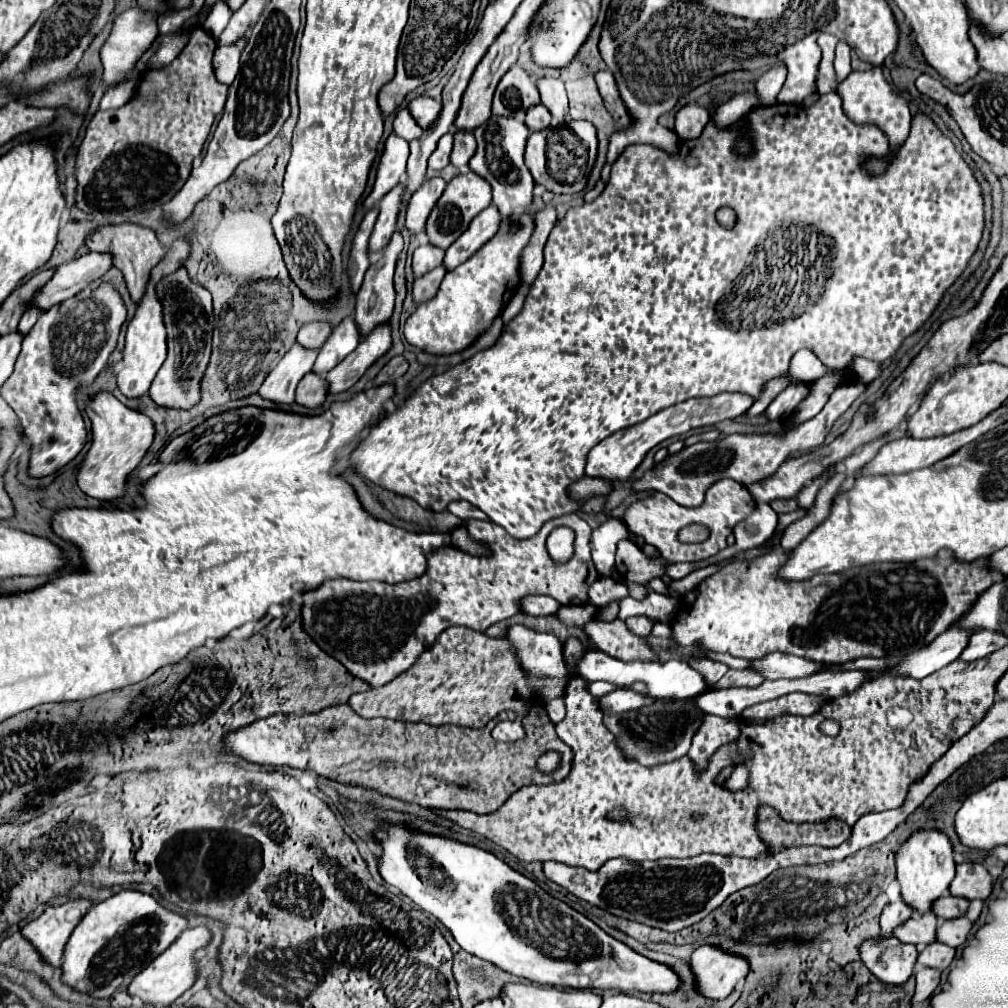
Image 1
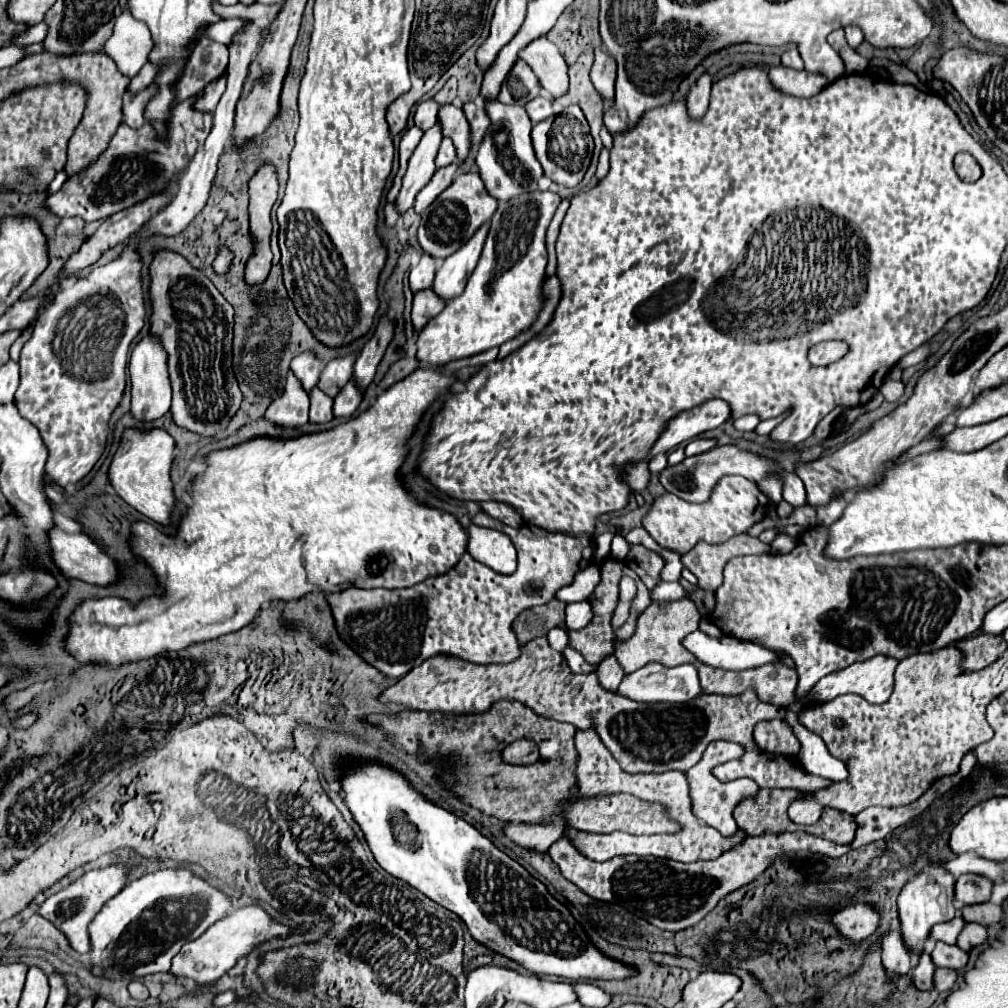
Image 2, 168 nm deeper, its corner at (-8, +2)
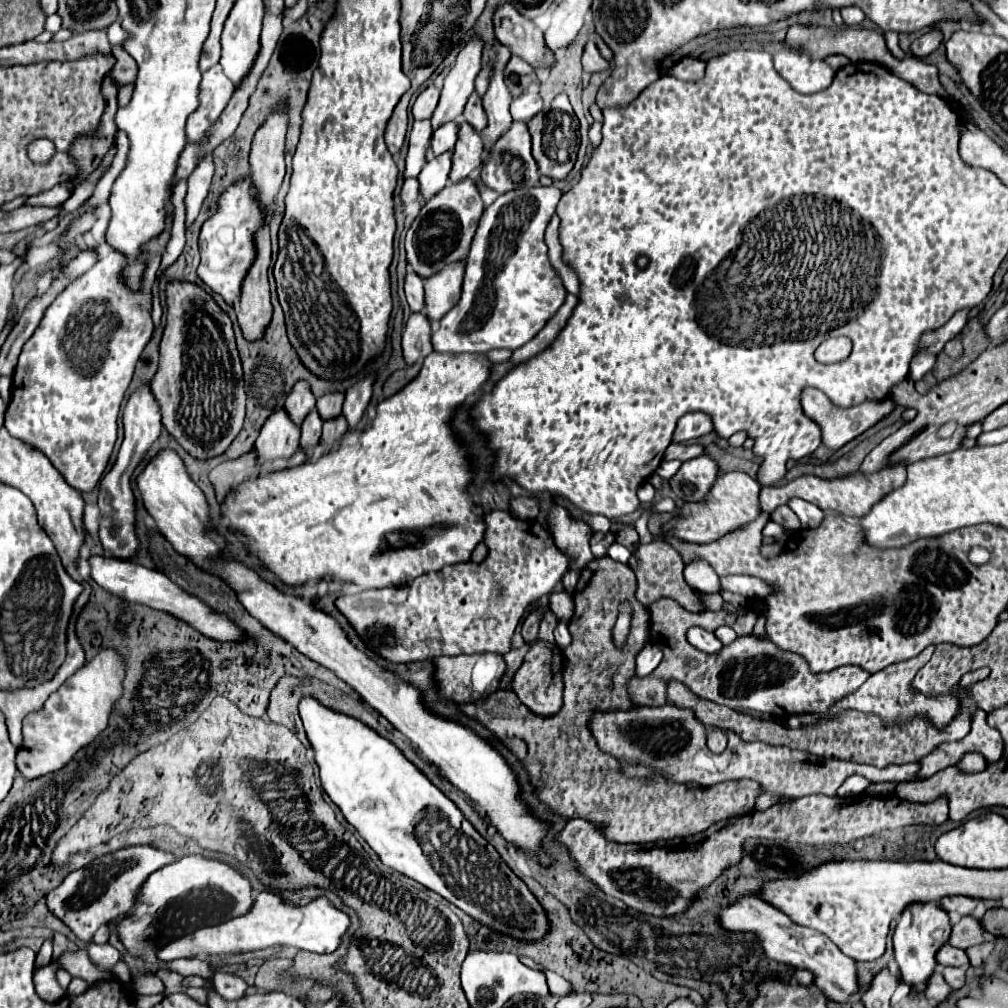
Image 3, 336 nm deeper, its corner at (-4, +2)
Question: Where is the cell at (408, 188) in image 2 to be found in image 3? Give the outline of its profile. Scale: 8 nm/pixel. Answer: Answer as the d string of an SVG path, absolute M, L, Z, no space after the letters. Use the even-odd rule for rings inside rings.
M478 38L470 40L456 58L454 68L444 80L444 88L440 94L440 102L430 118L432 130L440 128L450 120L462 120L462 110L468 96L474 92L474 78L480 72L482 58L482 42Z

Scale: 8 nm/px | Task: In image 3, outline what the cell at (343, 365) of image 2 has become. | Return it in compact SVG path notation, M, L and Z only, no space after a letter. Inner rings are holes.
M328 392L328 394L320 396L316 402L316 408L318 408L322 420L338 416L342 412L342 402L344 402L344 392Z

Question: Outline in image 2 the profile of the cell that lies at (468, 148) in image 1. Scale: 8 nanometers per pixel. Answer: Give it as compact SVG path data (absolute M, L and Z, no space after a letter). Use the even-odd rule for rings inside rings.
M480 100L466 102L462 106L462 110L464 110L466 118L470 120L470 128L472 128L472 136L474 136L474 148L476 148L476 146L480 146L488 126L490 126L490 118L488 118L488 114L486 114L486 110L484 110Z

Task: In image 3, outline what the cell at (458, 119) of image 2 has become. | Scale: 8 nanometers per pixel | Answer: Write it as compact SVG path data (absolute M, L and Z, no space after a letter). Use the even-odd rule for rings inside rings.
M460 122L458 124L458 142L452 154L452 182L460 182L470 176L472 170L476 170L482 164L482 140L470 128L470 124Z

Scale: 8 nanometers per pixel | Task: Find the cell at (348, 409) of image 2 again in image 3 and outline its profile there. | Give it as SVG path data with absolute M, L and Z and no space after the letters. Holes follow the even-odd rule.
M340 414L336 416L334 420L326 420L324 422L324 432L322 432L322 444L324 444L324 450L330 450L332 446L338 446L340 444L340 438L342 434L346 432L346 418Z

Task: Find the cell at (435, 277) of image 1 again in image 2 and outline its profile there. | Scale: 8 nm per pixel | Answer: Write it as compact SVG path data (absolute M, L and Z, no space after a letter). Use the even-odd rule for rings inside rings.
M428 288L426 292L418 292L414 294L414 304L412 304L412 326L414 326L414 334L418 334L428 320L432 320L434 316L438 316L438 312L442 312L442 308L446 306L444 300L440 300L432 288Z

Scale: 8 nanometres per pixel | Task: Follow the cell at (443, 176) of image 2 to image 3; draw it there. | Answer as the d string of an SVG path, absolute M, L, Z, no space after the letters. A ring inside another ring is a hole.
M444 152L426 162L426 168L422 168L422 172L416 176L424 200L430 200L448 184L450 168L452 168L452 152Z

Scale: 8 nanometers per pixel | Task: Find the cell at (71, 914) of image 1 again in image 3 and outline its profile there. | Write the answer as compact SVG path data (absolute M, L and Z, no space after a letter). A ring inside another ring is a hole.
M130 846L122 848L114 854L106 854L96 858L92 864L70 872L64 882L52 890L46 896L46 906L48 910L60 918L74 934L78 940L82 940L88 949L89 958L101 970L110 971L120 960L120 952L112 945L106 943L103 945L95 944L92 941L94 932L110 922L112 918L128 912L134 906L136 890L140 884L158 868L174 862L174 856L162 850L156 850L152 846Z

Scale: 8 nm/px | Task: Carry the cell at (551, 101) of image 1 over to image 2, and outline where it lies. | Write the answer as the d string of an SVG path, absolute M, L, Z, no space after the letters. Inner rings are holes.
M546 36L532 40L518 56L534 70L540 84L552 98L558 98L568 90L568 66L558 48Z

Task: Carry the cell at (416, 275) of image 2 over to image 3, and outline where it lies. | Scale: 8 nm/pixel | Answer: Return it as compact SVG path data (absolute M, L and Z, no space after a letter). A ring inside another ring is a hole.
M408 270L406 280L404 280L404 292L406 300L410 304L412 312L424 312L424 288L422 288L422 278L414 272Z

